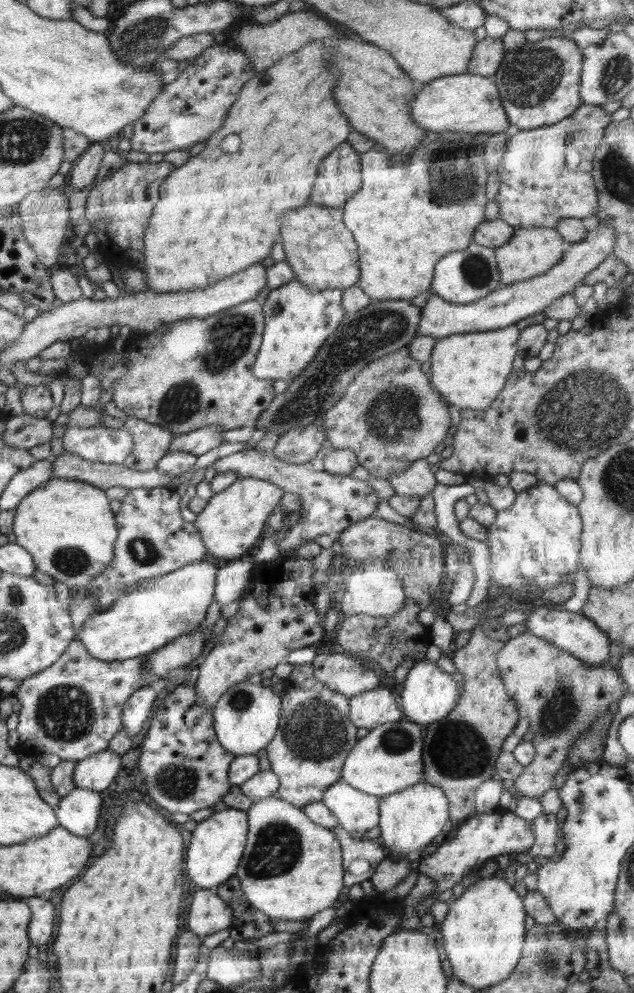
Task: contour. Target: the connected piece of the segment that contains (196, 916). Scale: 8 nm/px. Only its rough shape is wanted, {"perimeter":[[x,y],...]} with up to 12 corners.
{"perimeter":[[210,890],[194,894],[188,930],[200,938],[229,928],[227,902]]}

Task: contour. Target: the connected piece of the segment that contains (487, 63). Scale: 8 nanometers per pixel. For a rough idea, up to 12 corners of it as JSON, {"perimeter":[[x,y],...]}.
{"perimeter":[[502,38],[476,43],[467,72],[490,77],[505,53]]}

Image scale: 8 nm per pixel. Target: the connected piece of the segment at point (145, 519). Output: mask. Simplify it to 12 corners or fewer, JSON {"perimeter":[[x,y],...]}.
{"perimeter":[[134,488],[116,556],[87,590],[97,612],[138,580],[202,560],[182,490]]}

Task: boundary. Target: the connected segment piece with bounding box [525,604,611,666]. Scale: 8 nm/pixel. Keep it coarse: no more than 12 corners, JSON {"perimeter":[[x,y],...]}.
{"perimeter":[[536,604],[528,632],[588,665],[610,656],[592,619]]}

